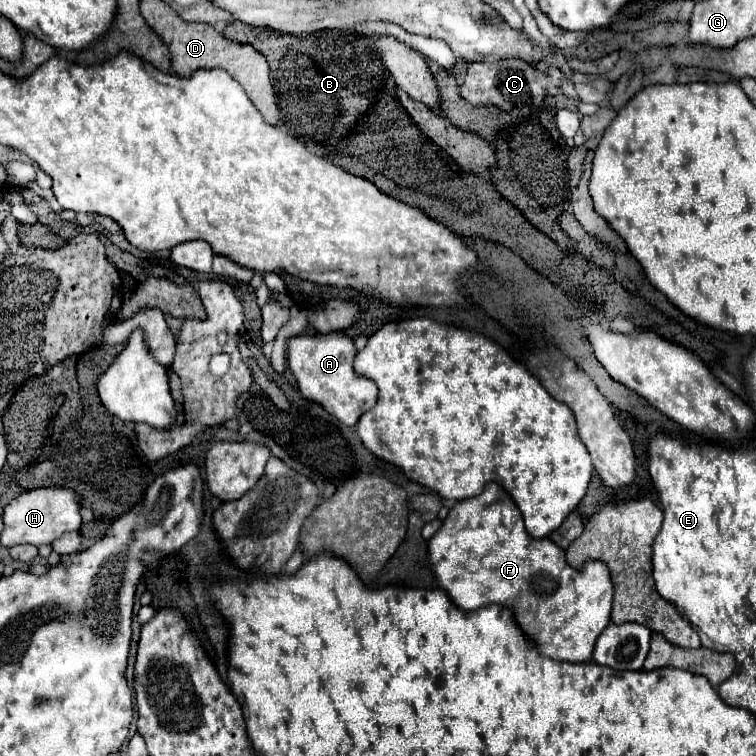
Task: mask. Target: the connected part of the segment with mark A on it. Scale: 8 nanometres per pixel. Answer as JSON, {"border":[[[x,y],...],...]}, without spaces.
{"border":[[[343,331],[297,335],[287,341],[287,365],[297,379],[297,387],[303,397],[323,405],[341,423],[355,425],[365,409],[371,409],[377,401],[377,385],[367,377],[361,377],[353,369],[353,357],[357,353],[355,341]]]}

